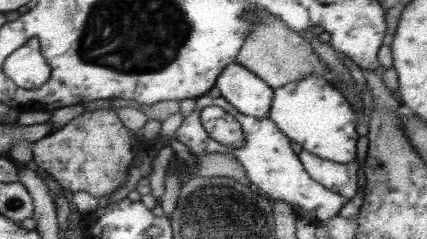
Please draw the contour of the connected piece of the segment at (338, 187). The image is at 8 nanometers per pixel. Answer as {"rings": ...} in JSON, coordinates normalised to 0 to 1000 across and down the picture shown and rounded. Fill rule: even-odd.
{"rings":[[[855,569],[838,573],[834,665],[820,682],[794,686],[775,669],[752,669],[710,628],[696,649],[696,661],[733,757],[815,841],[834,816],[836,711],[850,695],[859,603]]]}

